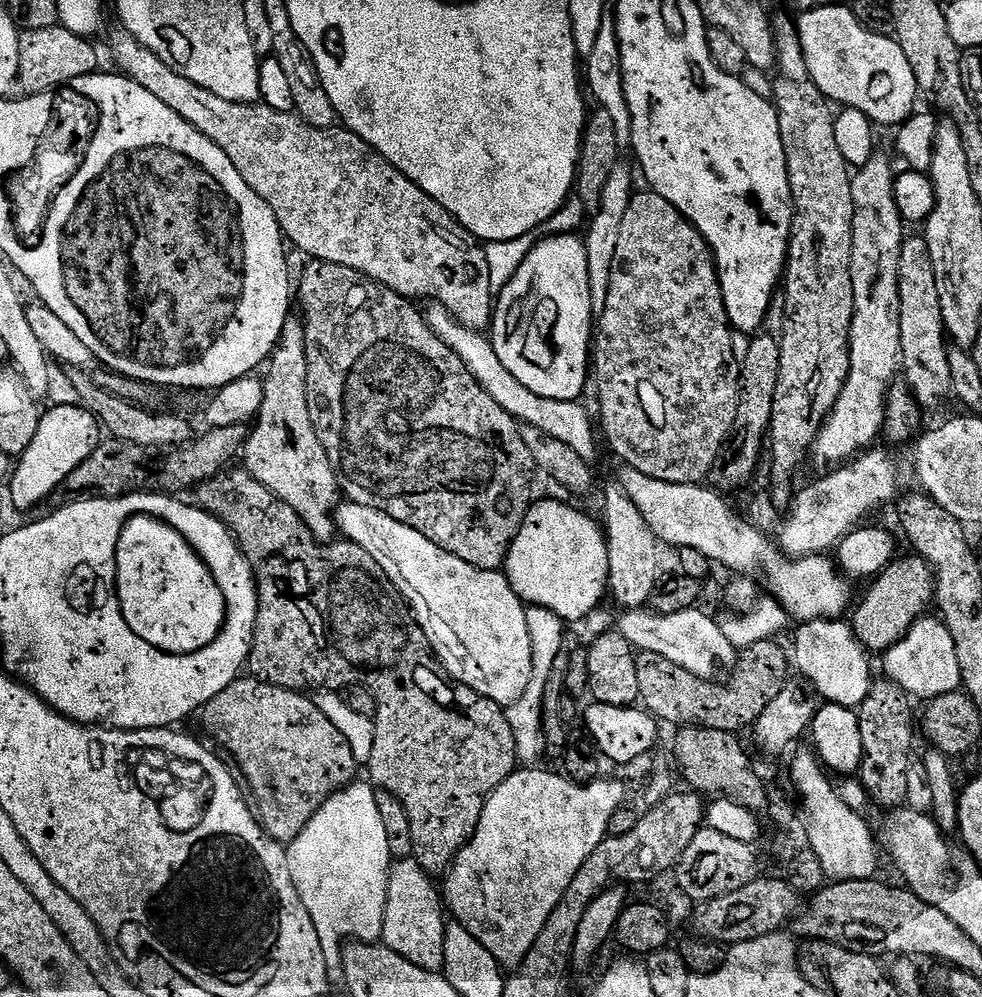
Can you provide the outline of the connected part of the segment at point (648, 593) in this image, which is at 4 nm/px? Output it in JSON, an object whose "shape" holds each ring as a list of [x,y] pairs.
{"shape":[[[619,483],[612,485],[604,492],[604,535],[608,538],[608,587],[610,596],[621,604],[624,610],[640,610],[652,599],[652,592],[658,583],[656,567],[660,556],[656,553],[658,541],[654,530],[646,526],[646,518],[638,514],[638,506],[620,488]]]}

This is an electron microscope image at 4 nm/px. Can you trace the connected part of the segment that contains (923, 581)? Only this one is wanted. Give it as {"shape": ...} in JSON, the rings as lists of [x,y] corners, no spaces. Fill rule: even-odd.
{"shape":[[[908,554],[908,557],[897,558],[871,581],[872,584],[868,588],[868,593],[864,596],[864,601],[860,605],[855,605],[854,611],[850,616],[850,623],[852,626],[852,632],[858,638],[858,642],[864,648],[864,651],[869,654],[883,654],[890,651],[896,643],[905,636],[907,632],[912,628],[912,625],[917,620],[921,619],[925,615],[924,612],[934,600],[934,577],[932,574],[932,568],[928,563],[915,554]]]}

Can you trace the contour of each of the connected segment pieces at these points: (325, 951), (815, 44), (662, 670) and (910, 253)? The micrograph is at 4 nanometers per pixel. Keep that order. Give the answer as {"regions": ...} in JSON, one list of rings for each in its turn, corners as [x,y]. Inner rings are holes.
{"regions":[[[[353,782],[347,788],[335,792],[318,810],[318,814],[310,818],[306,830],[302,830],[302,834],[298,834],[298,838],[286,848],[290,878],[294,878],[298,898],[302,898],[302,906],[306,906],[314,922],[314,930],[318,930],[322,954],[329,969],[332,970],[341,967],[342,945],[345,942],[376,942],[381,939],[388,893],[388,874],[394,860],[390,854],[389,843],[386,842],[381,815],[378,814],[378,805],[375,801],[377,789],[371,783],[360,783]]],[[[830,2],[821,8],[801,11],[799,15],[796,29],[802,42],[802,54],[806,58],[806,70],[810,70],[810,78],[814,78],[818,90],[822,90],[822,94],[829,102],[866,114],[866,118],[870,118],[876,126],[880,124],[900,126],[912,116],[916,108],[914,107],[916,98],[918,100],[916,80],[914,71],[910,68],[910,61],[903,54],[902,46],[895,38],[879,36],[866,30],[866,26],[858,22],[858,18],[847,3]]],[[[768,639],[755,642],[749,648],[743,649],[737,655],[736,664],[730,669],[729,676],[732,677],[729,678],[728,684],[720,684],[721,682],[716,680],[703,680],[690,674],[690,670],[682,670],[682,666],[674,666],[674,662],[666,662],[666,658],[662,658],[658,654],[640,652],[636,658],[639,703],[651,716],[655,716],[657,721],[663,723],[665,720],[668,724],[686,728],[709,728],[737,734],[743,733],[743,728],[751,729],[755,725],[762,710],[766,710],[766,706],[770,706],[770,702],[774,702],[774,697],[781,692],[782,686],[790,678],[789,653],[787,656],[776,643],[775,639]]],[[[909,235],[902,246],[902,258],[898,270],[898,298],[900,299],[900,363],[902,376],[914,394],[921,409],[928,410],[936,400],[952,396],[950,374],[949,339],[944,330],[942,306],[938,302],[938,286],[934,278],[934,266],[930,262],[930,250],[923,235]]]]}

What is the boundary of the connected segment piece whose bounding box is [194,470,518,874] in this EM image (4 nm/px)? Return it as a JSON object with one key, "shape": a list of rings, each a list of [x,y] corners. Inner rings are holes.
{"shape":[[[246,470],[232,471],[222,471],[214,478],[197,484],[194,489],[194,503],[203,512],[209,512],[211,516],[219,518],[232,531],[232,536],[240,545],[248,560],[248,565],[252,567],[252,575],[256,578],[256,625],[252,635],[252,649],[246,665],[247,671],[262,682],[273,684],[279,688],[289,688],[292,692],[307,693],[308,688],[320,690],[331,685],[328,683],[332,680],[332,668],[340,668],[341,674],[348,676],[344,678],[351,678],[355,683],[367,686],[370,694],[374,694],[377,710],[374,717],[376,726],[374,750],[370,750],[370,758],[366,762],[369,776],[367,779],[377,789],[392,792],[405,807],[413,839],[412,855],[418,862],[418,866],[422,866],[422,870],[429,874],[447,873],[452,866],[452,860],[468,845],[468,841],[476,833],[476,827],[482,818],[484,802],[488,799],[488,795],[494,790],[498,790],[498,786],[502,786],[506,777],[517,771],[518,761],[514,732],[510,730],[510,722],[505,709],[498,702],[470,690],[470,686],[458,682],[446,671],[443,664],[436,659],[432,647],[428,644],[426,634],[420,629],[420,623],[412,615],[412,609],[409,608],[408,603],[400,597],[399,590],[388,581],[382,566],[378,566],[378,562],[374,562],[374,558],[370,558],[370,554],[366,554],[366,550],[362,550],[362,546],[352,543],[347,538],[321,543],[314,538],[314,534],[310,534],[306,522],[302,522],[302,518],[298,518],[294,509],[286,506],[286,502],[282,502],[282,498],[278,498],[273,492],[266,490],[266,486],[262,486],[262,482],[258,482],[258,478],[251,476]]]}

